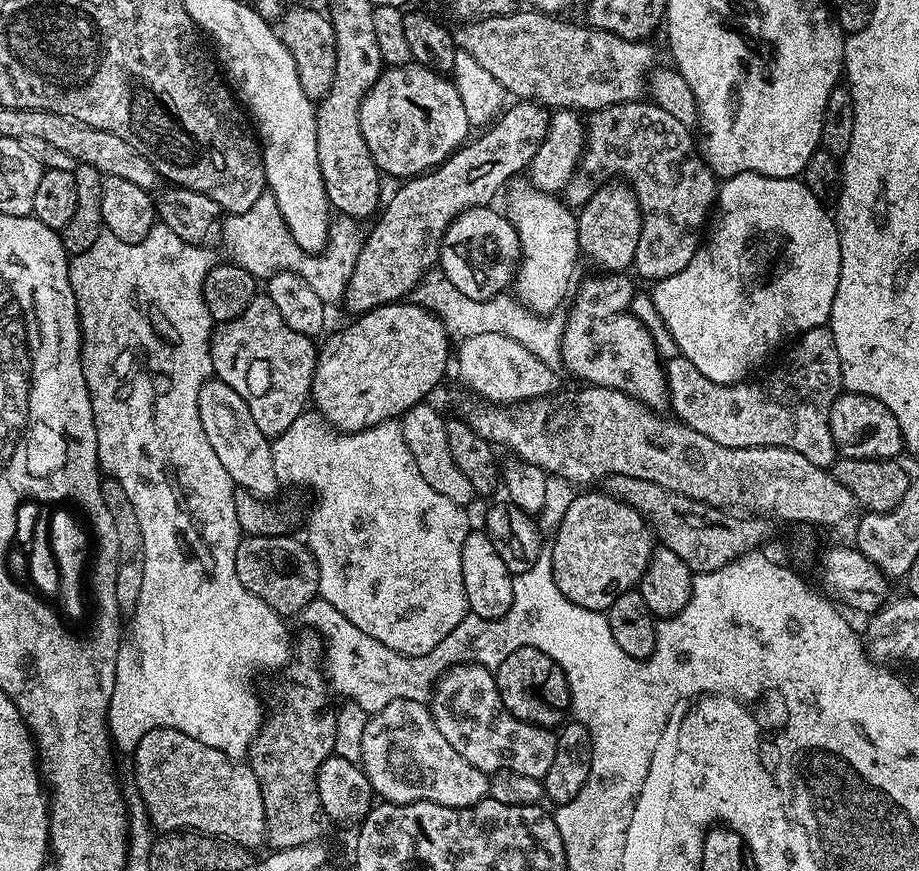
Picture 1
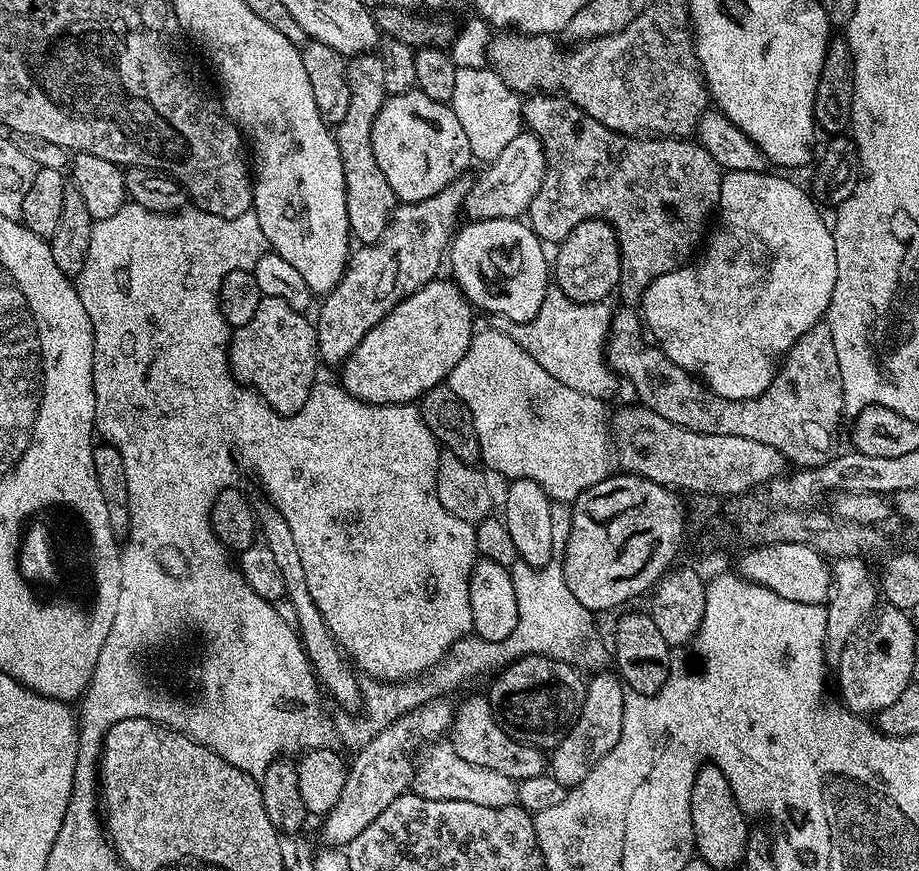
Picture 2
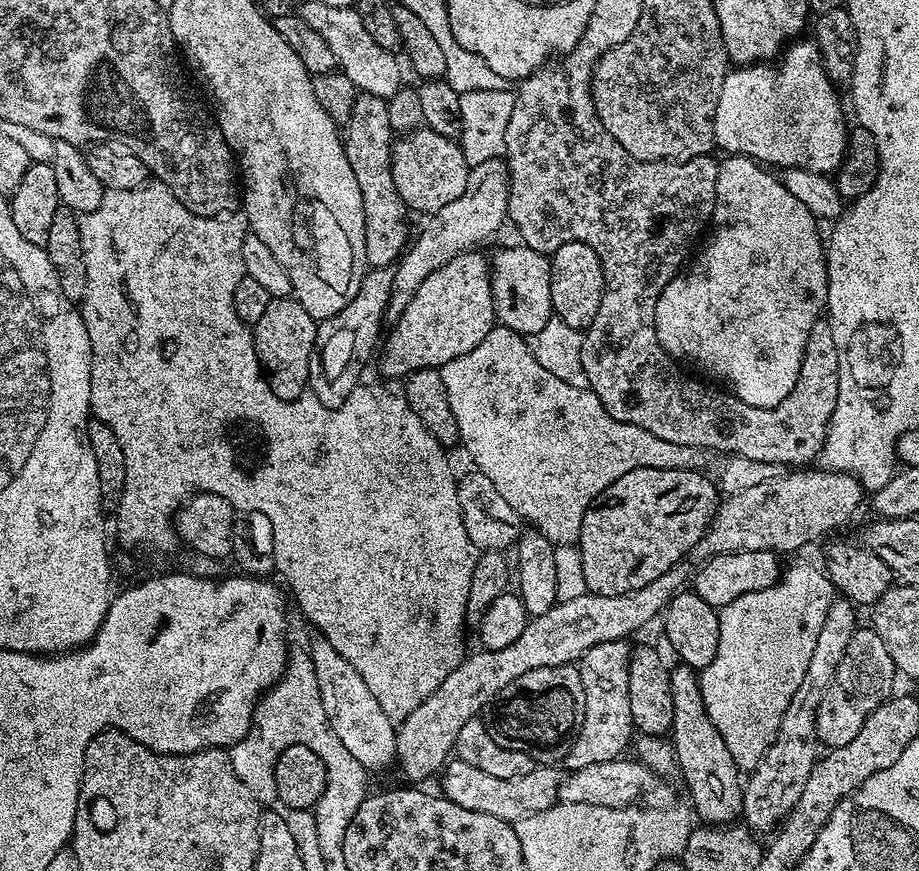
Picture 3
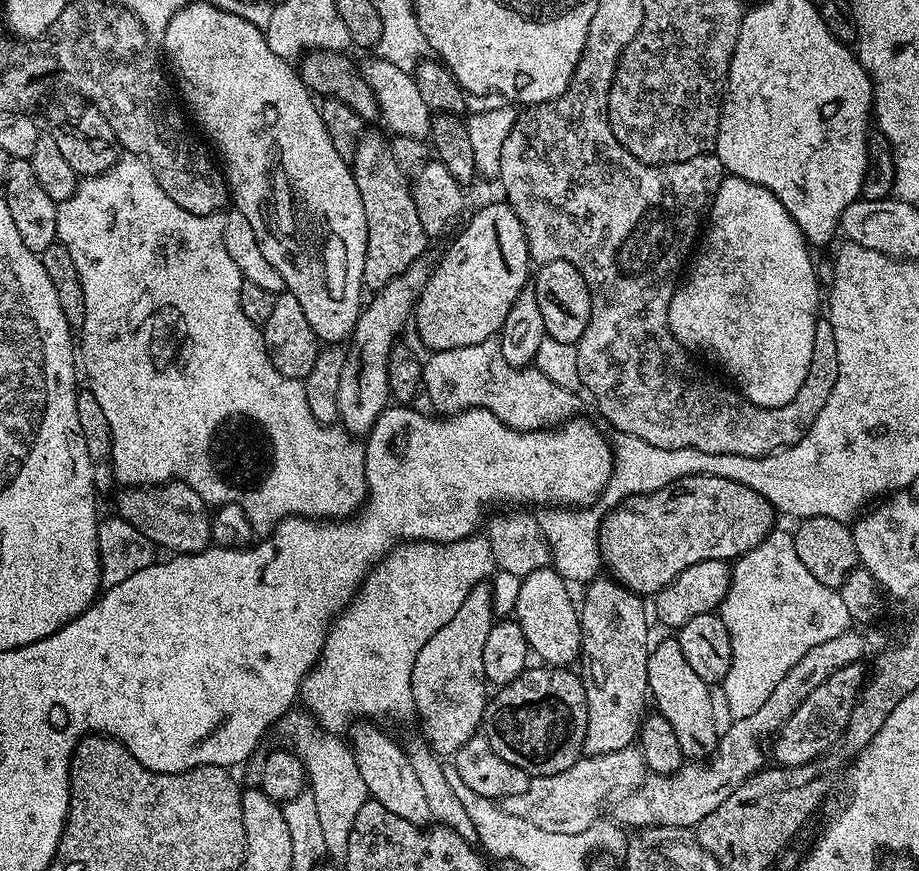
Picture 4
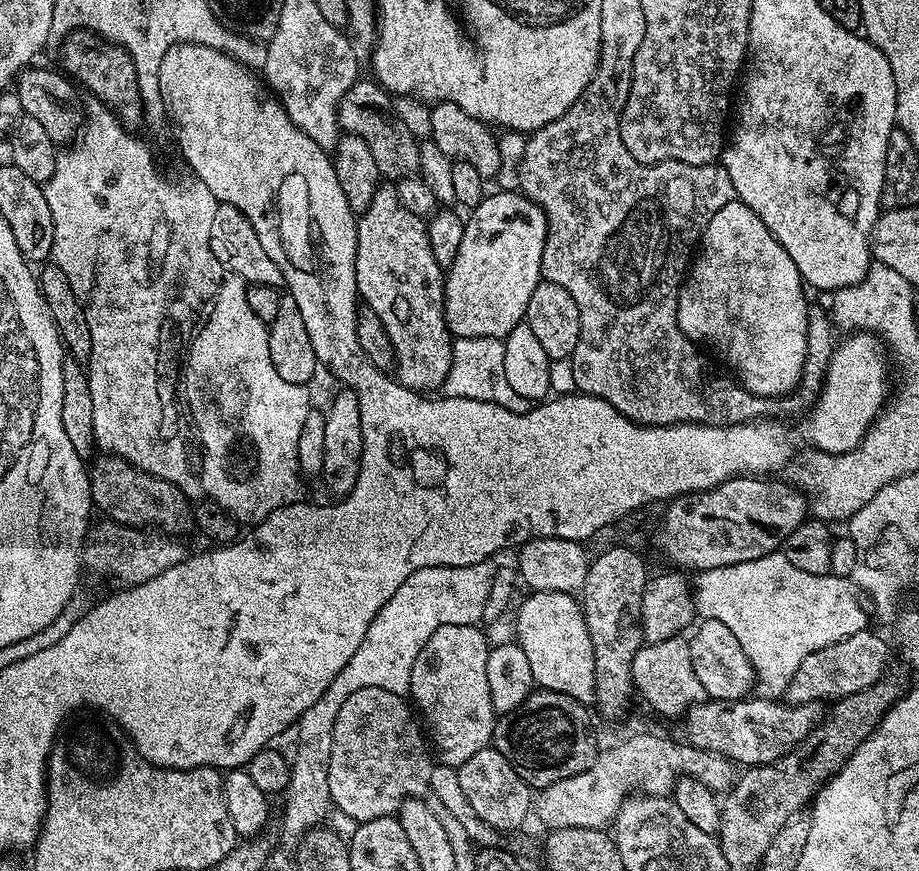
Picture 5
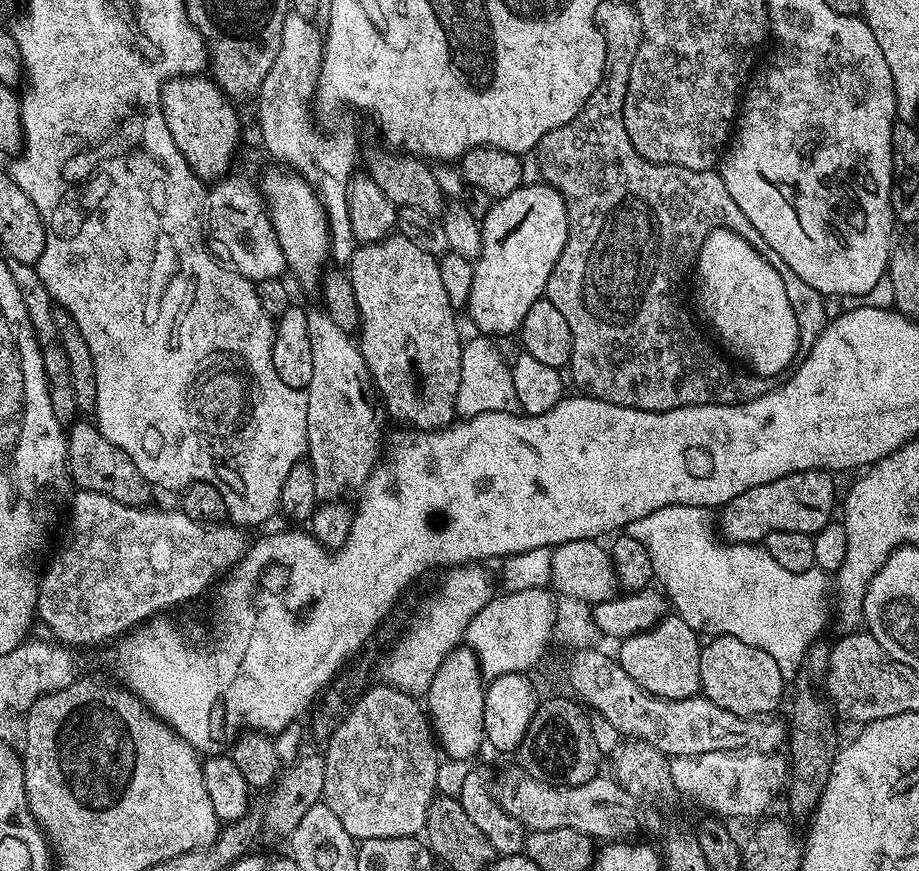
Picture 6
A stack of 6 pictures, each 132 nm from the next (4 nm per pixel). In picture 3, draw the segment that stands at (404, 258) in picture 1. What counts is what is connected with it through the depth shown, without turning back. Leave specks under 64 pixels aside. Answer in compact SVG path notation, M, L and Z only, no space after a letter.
M374 268L365 271L358 294L354 294L354 298L350 302L346 302L346 306L342 310L338 310L338 314L328 316L317 323L316 345L310 358L307 391L312 392L314 398L318 398L318 402L322 402L322 406L327 408L342 406L342 402L346 402L346 398L350 398L350 394L361 383L360 371L367 366L372 351L374 351L374 356L378 345L381 343L380 323L385 323L391 293L392 272L388 268Z

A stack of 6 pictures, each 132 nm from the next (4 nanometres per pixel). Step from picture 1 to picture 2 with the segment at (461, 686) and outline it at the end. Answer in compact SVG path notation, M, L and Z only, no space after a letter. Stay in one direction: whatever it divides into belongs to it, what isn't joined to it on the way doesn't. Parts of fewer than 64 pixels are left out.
M484 694L468 696L461 704L455 705L450 742L458 758L466 758L466 762L474 762L474 766L486 766L486 770L498 770L498 774L506 774L506 778L517 782L526 778L538 778L546 772L545 753L534 746L518 742L510 734L506 734L506 730L492 713L487 695Z

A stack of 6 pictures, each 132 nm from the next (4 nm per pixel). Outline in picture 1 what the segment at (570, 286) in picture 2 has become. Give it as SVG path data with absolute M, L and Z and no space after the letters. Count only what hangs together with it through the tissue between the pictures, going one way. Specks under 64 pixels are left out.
M608 182L579 209L576 217L581 253L608 274L624 274L633 267L638 238L642 234L642 214L632 189L623 182Z

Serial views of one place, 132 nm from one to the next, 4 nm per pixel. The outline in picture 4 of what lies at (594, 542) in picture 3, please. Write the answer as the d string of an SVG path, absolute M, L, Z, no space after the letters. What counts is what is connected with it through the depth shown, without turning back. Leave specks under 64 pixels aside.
M713 476L682 478L646 496L632 496L621 507L611 509L602 521L600 559L603 567L612 571L609 572L611 579L617 580L623 588L648 598L661 592L670 581L678 578L678 574L682 574L682 570L686 570L686 566L694 566L694 562L735 561L769 536L776 519L778 513L771 502L762 498L762 494L754 494L754 490L742 486L742 482Z

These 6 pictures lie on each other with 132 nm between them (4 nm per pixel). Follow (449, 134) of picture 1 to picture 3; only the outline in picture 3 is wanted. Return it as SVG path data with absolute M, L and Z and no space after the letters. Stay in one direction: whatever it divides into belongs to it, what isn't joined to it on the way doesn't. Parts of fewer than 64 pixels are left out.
M423 126L413 128L392 145L392 173L394 186L402 194L405 209L423 214L442 210L466 190L469 166L459 143L451 136L443 136Z

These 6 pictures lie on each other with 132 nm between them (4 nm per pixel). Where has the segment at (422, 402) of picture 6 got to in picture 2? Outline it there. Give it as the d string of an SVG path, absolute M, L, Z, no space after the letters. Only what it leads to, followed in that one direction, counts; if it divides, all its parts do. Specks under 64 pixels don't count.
M355 55L348 60L350 106L346 110L346 118L342 118L342 122L334 128L338 154L342 158L342 170L346 178L348 230L355 239L356 236L360 239L361 245L373 244L378 242L378 238L382 238L398 203L394 190L390 190L390 182L386 182L386 174L382 174L382 169L378 167L378 158L374 158L374 146L370 142L374 118L378 118L378 110L382 110L389 95L385 75L384 63L379 55Z

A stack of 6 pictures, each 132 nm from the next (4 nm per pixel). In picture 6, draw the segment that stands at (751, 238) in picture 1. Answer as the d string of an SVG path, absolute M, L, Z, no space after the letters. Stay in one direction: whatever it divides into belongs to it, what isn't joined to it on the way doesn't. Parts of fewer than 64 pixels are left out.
M715 228L706 242L702 242L700 253L696 256L694 276L700 279L700 285L696 288L696 304L700 307L701 314L712 323L717 338L742 363L749 364L744 366L757 376L775 378L779 372L787 373L793 367L800 352L800 335L798 318L790 306L790 298L786 298L785 273L767 255L764 257L760 250L757 245L728 228Z

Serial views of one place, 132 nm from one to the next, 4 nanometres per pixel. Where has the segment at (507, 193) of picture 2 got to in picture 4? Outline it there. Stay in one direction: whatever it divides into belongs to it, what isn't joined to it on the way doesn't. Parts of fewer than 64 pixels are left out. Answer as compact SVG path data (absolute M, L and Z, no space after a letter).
M427 259L415 260L402 274L398 274L386 286L377 289L372 301L367 301L366 306L361 307L360 317L356 325L352 327L350 345L352 352L347 353L344 365L342 366L342 382L338 382L338 402L336 403L336 415L339 423L345 432L353 438L367 437L372 431L374 422L384 413L385 408L390 404L390 393L388 391L388 367L390 366L390 354L392 347L401 339L400 331L409 327L414 316L416 300L420 297L421 290L426 286L428 275L432 273L433 265L427 264Z

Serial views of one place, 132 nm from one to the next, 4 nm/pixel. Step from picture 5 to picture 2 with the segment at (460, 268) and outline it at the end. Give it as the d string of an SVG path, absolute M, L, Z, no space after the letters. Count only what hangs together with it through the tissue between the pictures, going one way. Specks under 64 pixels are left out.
M451 279L431 280L426 286L398 302L398 306L394 306L394 310L390 310L386 318L382 318L382 322L374 326L374 330L364 335L354 354L350 354L339 369L339 383L351 396L356 396L367 404L411 404L419 401L434 386L445 383L454 366L462 362L474 335L472 315L472 305Z

